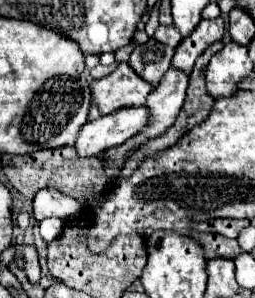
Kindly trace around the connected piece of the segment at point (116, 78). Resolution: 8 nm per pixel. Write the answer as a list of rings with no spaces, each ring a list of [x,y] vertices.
[[[119,64],[109,76],[93,80],[89,86],[91,104],[95,104],[101,114],[111,114],[123,106],[143,106],[153,90],[153,86],[147,86],[127,64]]]

